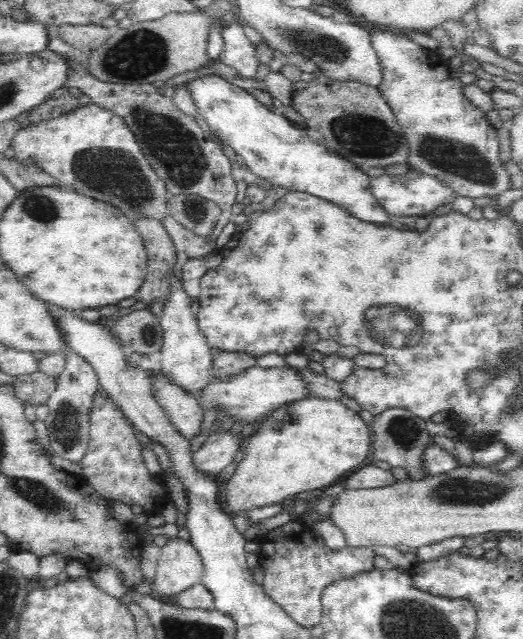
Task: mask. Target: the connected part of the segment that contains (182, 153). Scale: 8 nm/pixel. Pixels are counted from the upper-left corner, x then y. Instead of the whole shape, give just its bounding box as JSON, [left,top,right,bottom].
[48,26,237,240]

